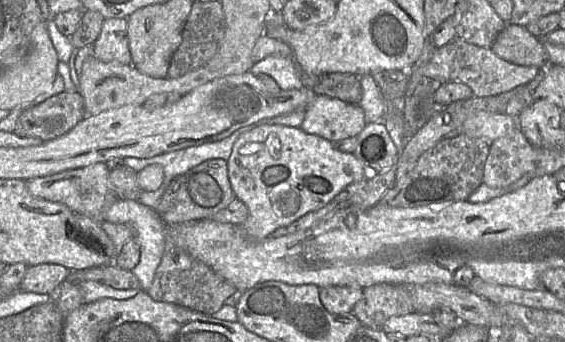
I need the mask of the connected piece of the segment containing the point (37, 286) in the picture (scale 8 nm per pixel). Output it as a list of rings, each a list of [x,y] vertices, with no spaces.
[[[58,264],[30,266],[21,282],[20,290],[38,294],[50,294],[71,274],[71,270]]]

